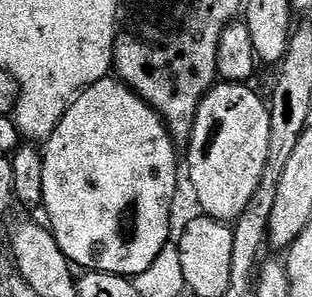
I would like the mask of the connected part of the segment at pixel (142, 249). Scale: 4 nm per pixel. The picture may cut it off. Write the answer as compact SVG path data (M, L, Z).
M107 76L96 84L82 91L69 109L66 110L63 118L63 125L57 126L54 133L50 135L48 141L42 148L43 162L43 188L41 205L46 205L46 214L50 217L48 226L56 240L60 244L64 256L75 267L86 272L97 272L99 274L121 274L123 276L135 276L144 273L156 260L161 249L168 241L166 235L166 225L170 222L170 210L168 202L171 200L176 190L176 180L178 178L178 168L176 166L176 150L165 123L157 113L141 97L119 79Z

